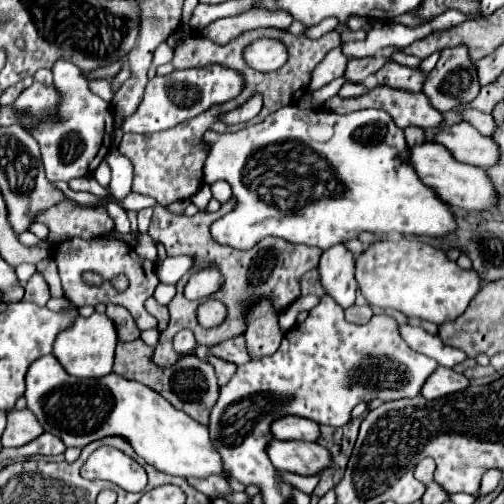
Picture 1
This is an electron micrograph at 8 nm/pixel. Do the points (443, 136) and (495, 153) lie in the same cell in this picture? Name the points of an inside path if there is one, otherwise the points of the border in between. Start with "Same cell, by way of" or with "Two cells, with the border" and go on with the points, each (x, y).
Same cell, by way of (460, 142)

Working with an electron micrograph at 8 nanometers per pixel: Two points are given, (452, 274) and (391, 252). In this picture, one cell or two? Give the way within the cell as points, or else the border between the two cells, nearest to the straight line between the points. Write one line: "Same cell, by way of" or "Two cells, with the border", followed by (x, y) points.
Same cell, by way of (416, 279)

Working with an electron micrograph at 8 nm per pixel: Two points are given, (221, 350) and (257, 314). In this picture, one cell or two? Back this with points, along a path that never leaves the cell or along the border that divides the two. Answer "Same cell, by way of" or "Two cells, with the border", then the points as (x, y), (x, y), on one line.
Two cells, with the border (244, 335), (246, 347), (249, 356), (252, 359)

